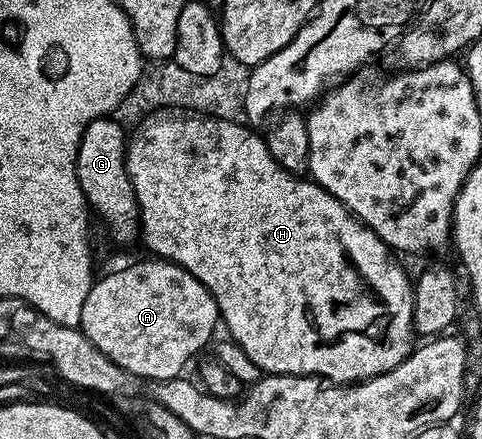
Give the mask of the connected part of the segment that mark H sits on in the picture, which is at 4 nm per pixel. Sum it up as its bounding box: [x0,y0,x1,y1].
[127,109,417,385]

